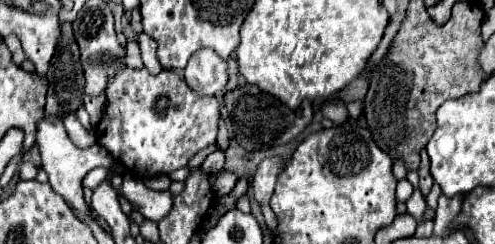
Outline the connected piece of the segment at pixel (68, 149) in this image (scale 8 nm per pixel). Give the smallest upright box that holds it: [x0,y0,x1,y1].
[36,115,123,219]

